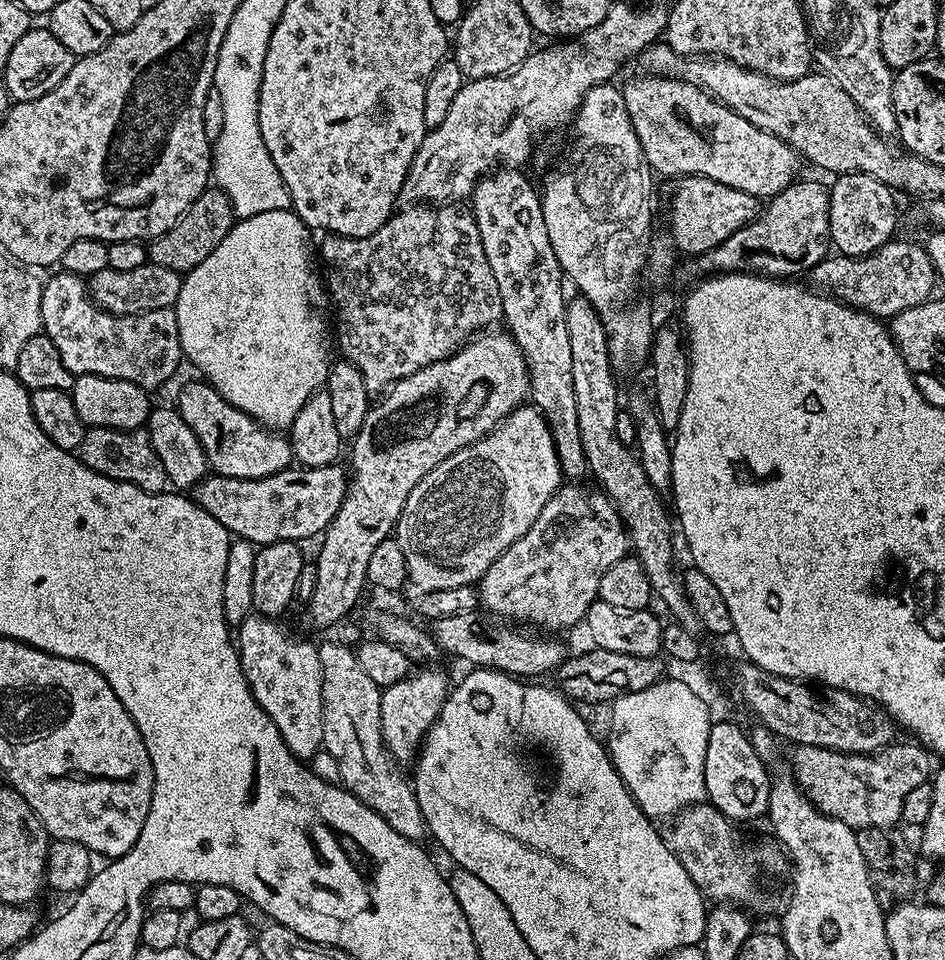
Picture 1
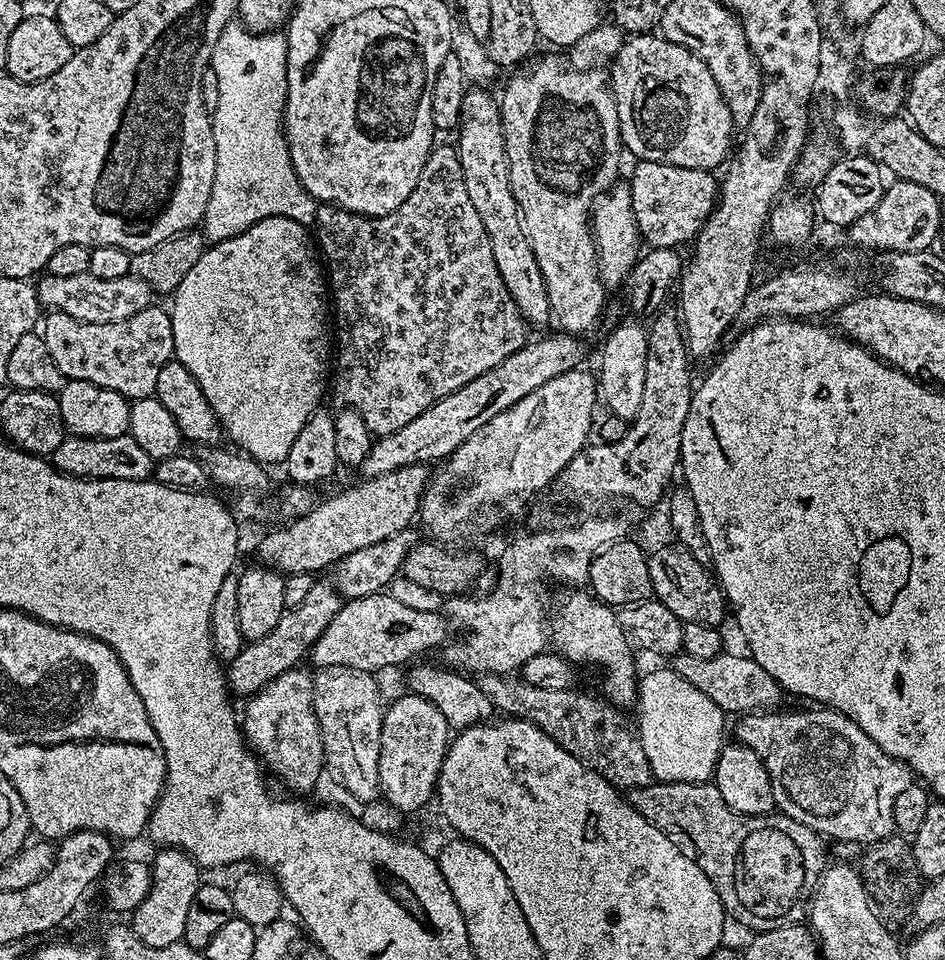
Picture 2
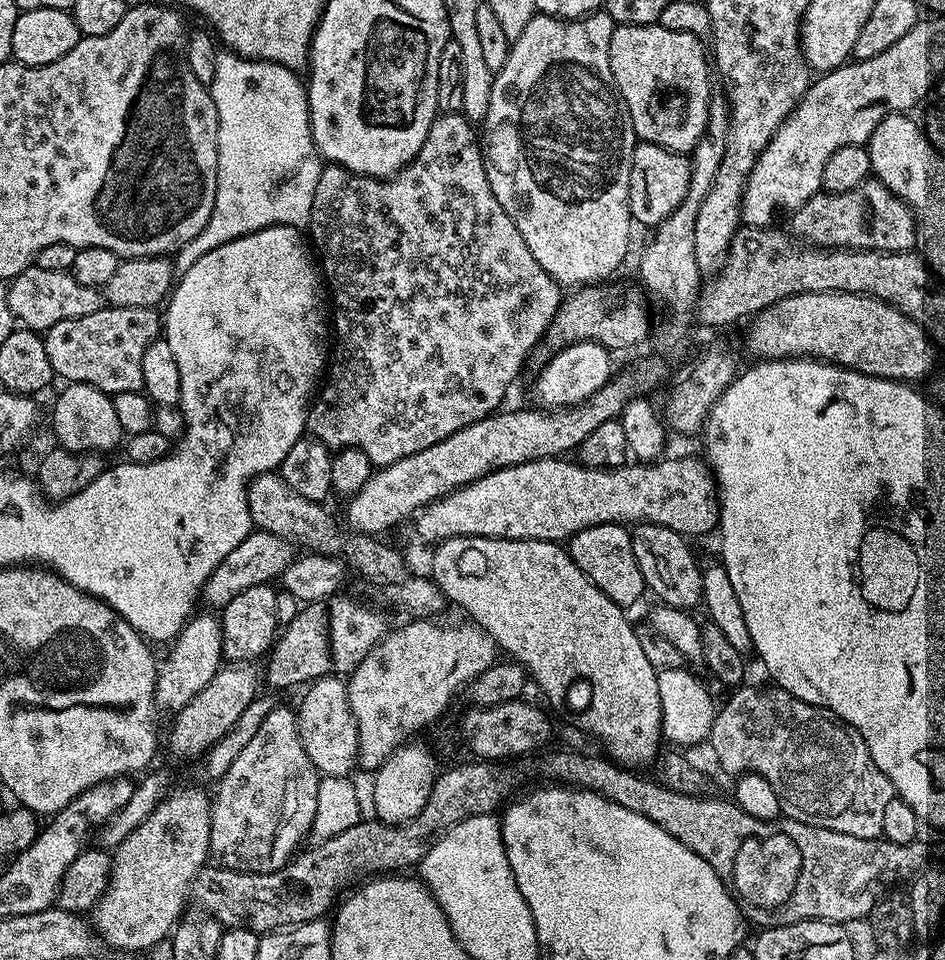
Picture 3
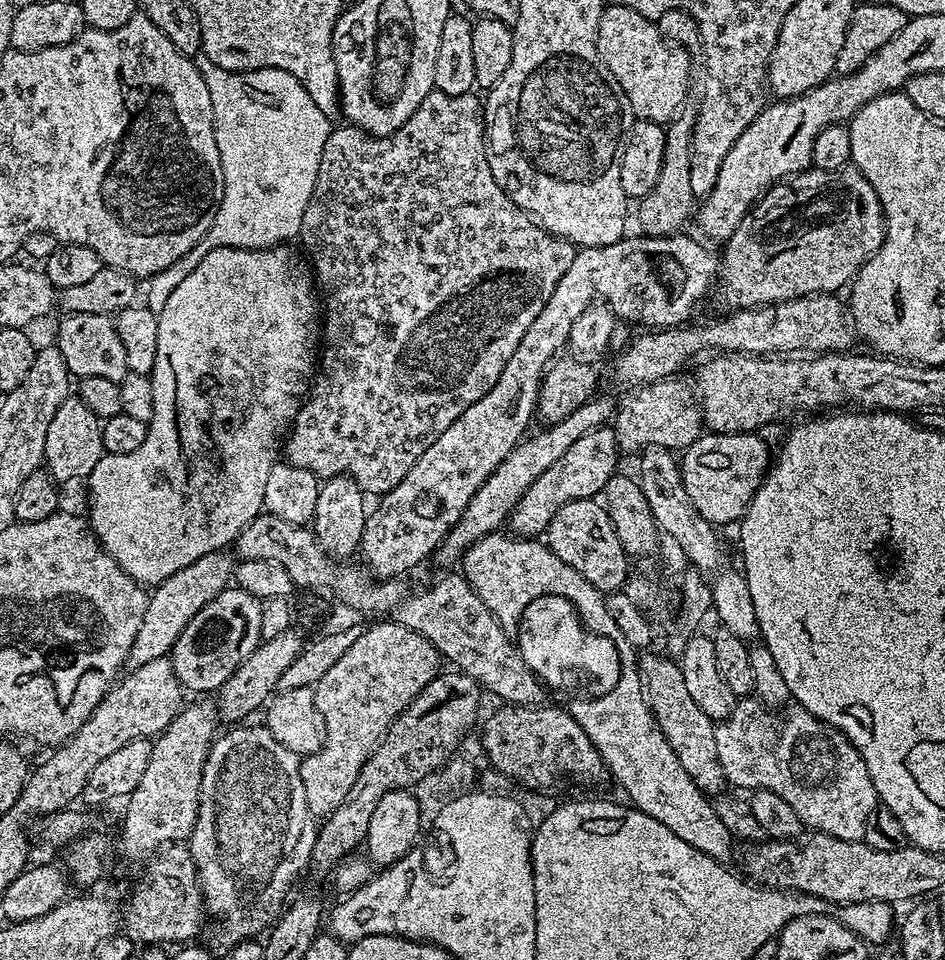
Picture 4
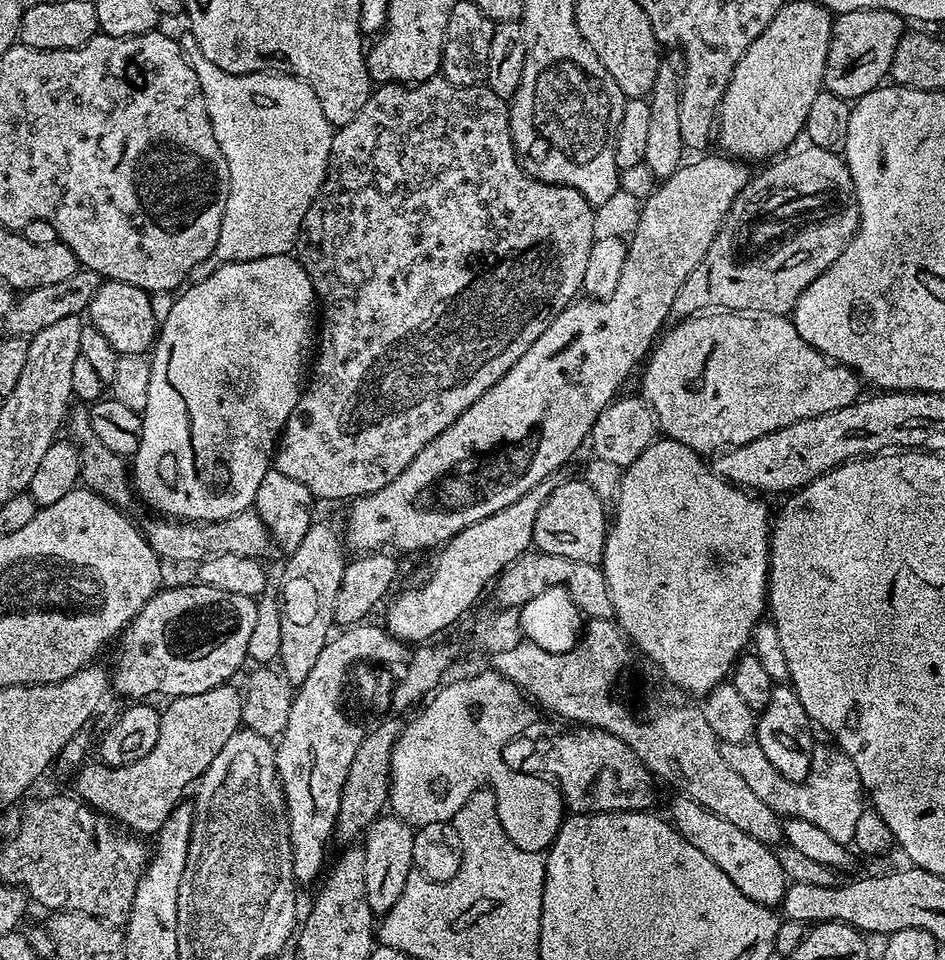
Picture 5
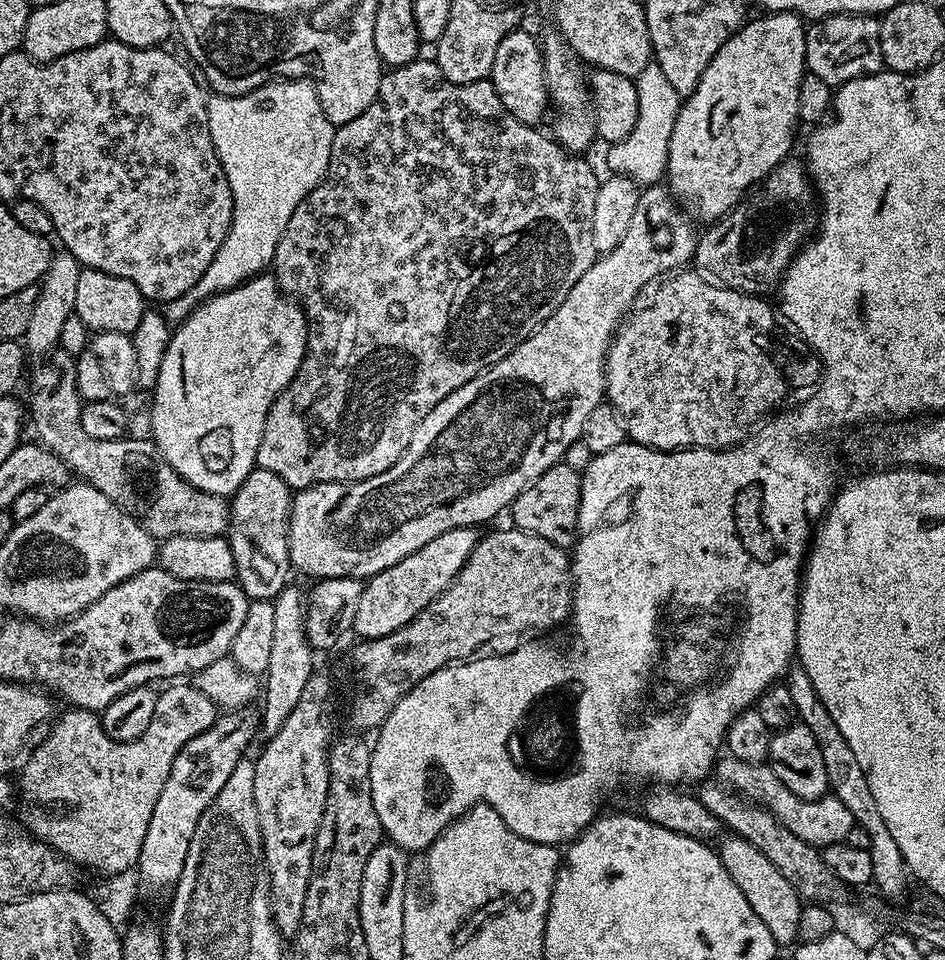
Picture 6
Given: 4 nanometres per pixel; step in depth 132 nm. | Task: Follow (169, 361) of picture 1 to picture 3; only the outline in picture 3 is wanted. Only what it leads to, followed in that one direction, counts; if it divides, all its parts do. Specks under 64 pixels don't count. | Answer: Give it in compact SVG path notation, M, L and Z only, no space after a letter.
M105 306L94 314L58 322L53 328L43 333L43 338L46 346L46 358L50 358L52 371L59 379L61 376L64 382L89 384L103 392L115 394L117 392L139 392L143 389L142 356L146 354L146 346L154 343L161 332L162 316L156 308Z

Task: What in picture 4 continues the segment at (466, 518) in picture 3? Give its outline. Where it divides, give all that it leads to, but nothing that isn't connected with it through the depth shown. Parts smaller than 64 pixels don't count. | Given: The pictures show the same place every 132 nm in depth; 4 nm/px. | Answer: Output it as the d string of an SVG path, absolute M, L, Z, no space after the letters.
M701 434L689 448L683 449L679 468L690 501L693 502L694 509L702 514L702 518L708 519L715 526L735 525L748 511L756 492L766 479L770 468L768 448L760 434Z

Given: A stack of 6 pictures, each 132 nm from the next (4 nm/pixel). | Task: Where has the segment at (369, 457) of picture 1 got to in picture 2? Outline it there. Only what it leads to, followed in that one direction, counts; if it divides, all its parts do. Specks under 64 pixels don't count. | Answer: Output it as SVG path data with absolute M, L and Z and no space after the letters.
M324 578L313 579L310 595L299 606L285 610L282 618L278 618L278 626L274 626L274 630L270 630L266 638L245 643L238 658L234 658L227 665L228 687L237 697L253 696L255 692L274 682L278 674L286 674L286 670L297 667L301 663L300 659L303 656L305 659L311 653L314 642L318 642L326 626L330 626L330 618L338 614L342 597L331 579L320 579Z

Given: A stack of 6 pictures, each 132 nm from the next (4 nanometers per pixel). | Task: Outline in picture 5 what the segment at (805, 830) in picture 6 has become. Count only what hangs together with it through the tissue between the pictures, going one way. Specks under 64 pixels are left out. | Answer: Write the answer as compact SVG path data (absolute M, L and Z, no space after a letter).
M754 742L747 744L721 744L722 758L737 772L741 778L746 778L746 786L770 806L777 816L787 818L804 818L814 826L830 834L837 842L852 844L854 830L858 818L866 807L866 793L864 785L858 778L858 770L854 770L854 762L839 747L813 747L810 774L805 780L788 780L774 766L770 766L770 758L762 754L762 746Z

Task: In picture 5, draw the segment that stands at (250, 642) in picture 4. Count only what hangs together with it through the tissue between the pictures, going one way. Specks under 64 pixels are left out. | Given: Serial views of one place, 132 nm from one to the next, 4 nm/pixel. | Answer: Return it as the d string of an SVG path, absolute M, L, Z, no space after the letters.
M199 582L191 583L180 584L177 588L161 587L120 632L116 665L110 668L110 688L113 693L132 696L128 698L152 698L155 692L163 698L202 694L220 684L229 683L233 679L231 676L246 664L256 600L242 594L230 594L230 590L218 590Z

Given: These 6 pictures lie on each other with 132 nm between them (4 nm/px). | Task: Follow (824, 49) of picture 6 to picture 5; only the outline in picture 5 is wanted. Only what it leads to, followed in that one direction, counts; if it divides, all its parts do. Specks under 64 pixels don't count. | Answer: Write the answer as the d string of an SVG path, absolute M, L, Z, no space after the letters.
M850 10L839 13L832 22L823 91L855 102L870 94L870 90L881 87L889 79L894 50L898 48L905 31L905 17L890 10Z

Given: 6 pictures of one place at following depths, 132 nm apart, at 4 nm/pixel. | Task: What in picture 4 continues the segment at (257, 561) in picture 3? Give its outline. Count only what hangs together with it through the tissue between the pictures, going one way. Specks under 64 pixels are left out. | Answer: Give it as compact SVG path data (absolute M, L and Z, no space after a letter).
M224 550L206 554L198 558L198 562L190 562L190 566L170 574L170 578L155 585L156 593L153 591L148 597L142 626L138 626L134 646L130 646L128 651L126 664L129 669L141 668L146 666L146 662L165 659L175 646L176 639L182 634L186 622L190 622L190 618L194 618L194 614L198 614L198 610L206 606L206 602L210 602L219 592L229 587L234 576L234 560L228 554Z

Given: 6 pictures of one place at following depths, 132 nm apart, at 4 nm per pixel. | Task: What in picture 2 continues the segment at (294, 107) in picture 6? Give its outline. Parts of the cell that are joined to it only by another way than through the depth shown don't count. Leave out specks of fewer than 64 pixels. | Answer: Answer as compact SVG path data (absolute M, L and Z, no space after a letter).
M239 22L229 23L226 32L220 38L210 65L214 74L218 74L218 106L210 114L216 151L214 186L202 221L204 238L209 245L221 244L223 240L234 238L250 226L275 216L290 218L305 226L315 225L318 207L318 201L302 186L298 174L294 174L288 140L282 131L286 106L287 35L279 31L250 34Z

